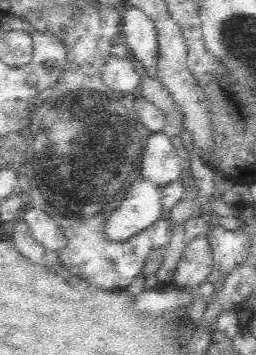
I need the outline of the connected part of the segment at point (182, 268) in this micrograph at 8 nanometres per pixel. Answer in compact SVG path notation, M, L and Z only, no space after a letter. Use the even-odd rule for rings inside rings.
M205 234L184 243L180 259L173 272L174 280L170 284L179 288L198 289L201 284L208 281L208 275L214 270L212 249Z

